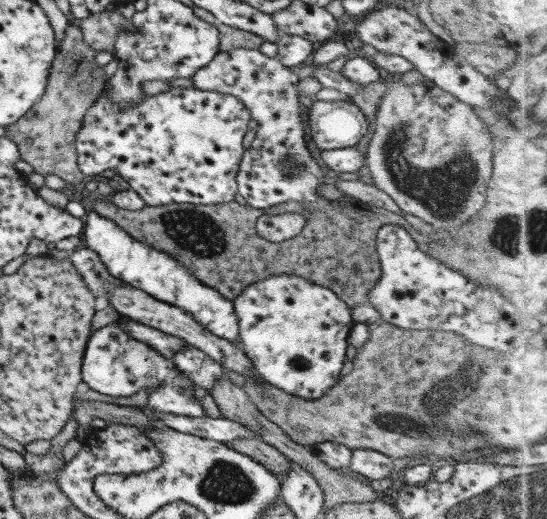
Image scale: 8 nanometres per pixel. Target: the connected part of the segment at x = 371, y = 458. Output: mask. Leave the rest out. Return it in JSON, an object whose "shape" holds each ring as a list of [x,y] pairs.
{"shape":[[[356,448],[352,451],[350,470],[364,476],[366,480],[383,481],[393,472],[394,459],[377,450]]]}

